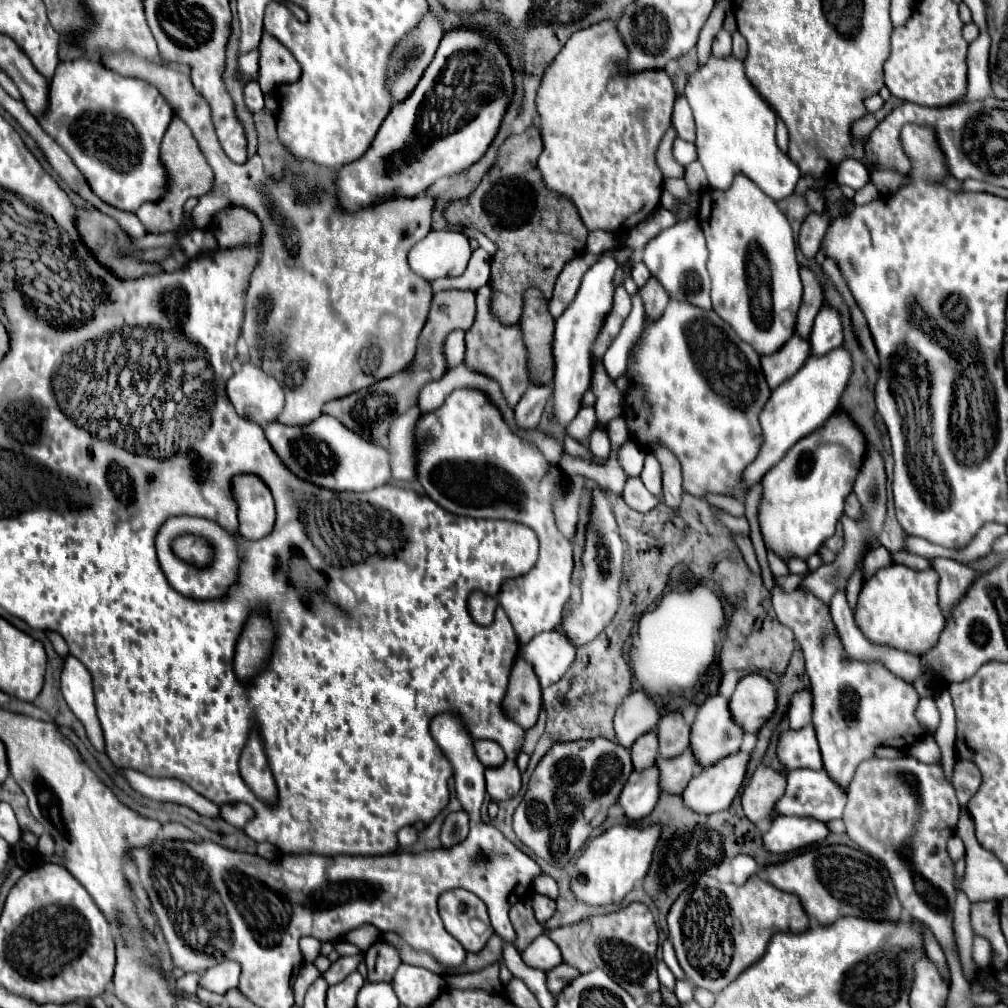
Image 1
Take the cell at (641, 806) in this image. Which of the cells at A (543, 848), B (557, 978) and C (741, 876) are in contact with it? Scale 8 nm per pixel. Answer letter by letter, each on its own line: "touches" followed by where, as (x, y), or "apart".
A: touches (624, 785)
B: apart
C: apart

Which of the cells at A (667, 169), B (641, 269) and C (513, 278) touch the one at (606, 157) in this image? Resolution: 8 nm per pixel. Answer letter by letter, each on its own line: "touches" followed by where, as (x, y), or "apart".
A: touches (656, 153)
B: apart
C: touches (553, 190)

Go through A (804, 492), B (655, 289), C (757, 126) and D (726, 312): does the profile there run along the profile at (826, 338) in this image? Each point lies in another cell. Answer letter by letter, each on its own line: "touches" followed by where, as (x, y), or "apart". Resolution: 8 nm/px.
A: apart
B: apart
C: apart
D: apart

